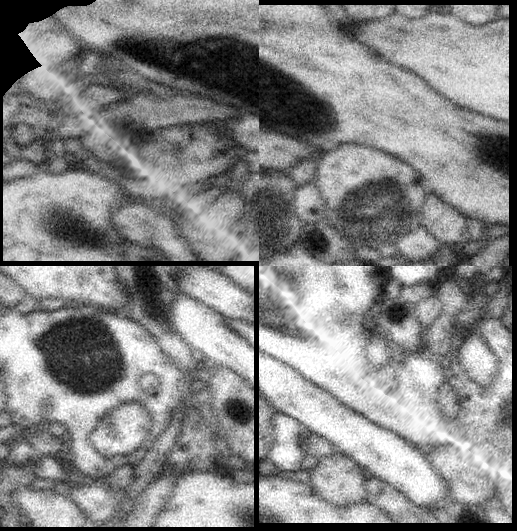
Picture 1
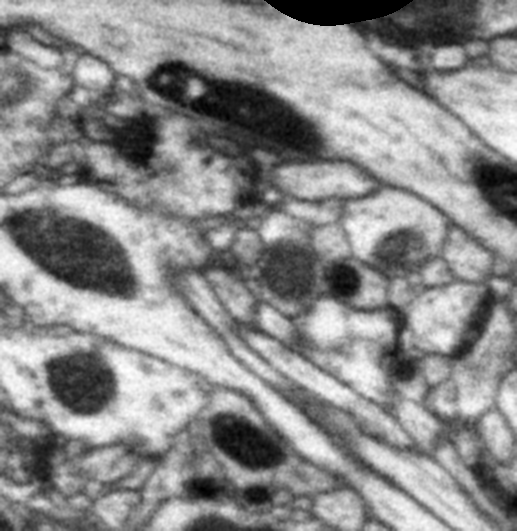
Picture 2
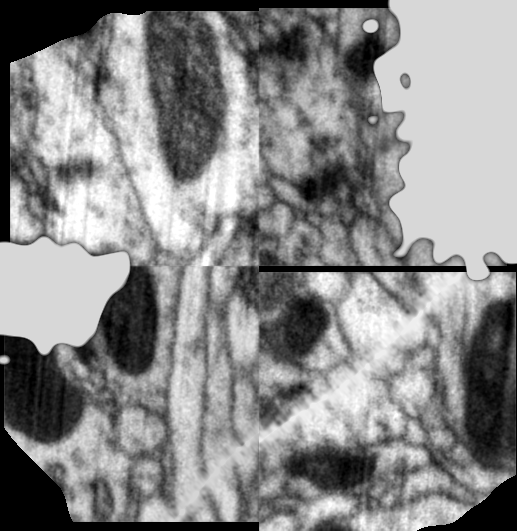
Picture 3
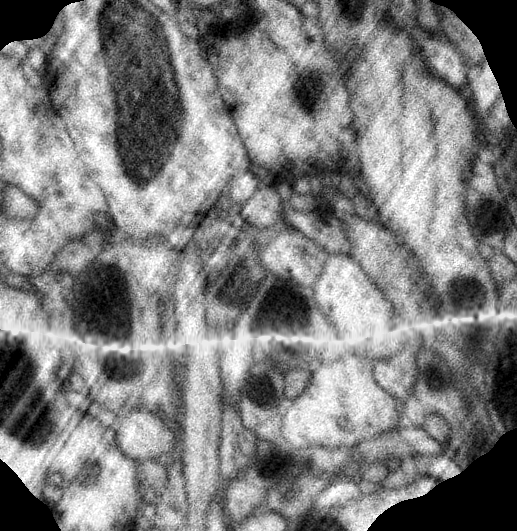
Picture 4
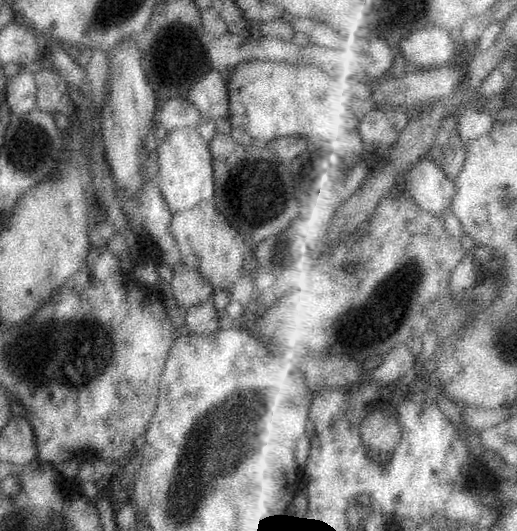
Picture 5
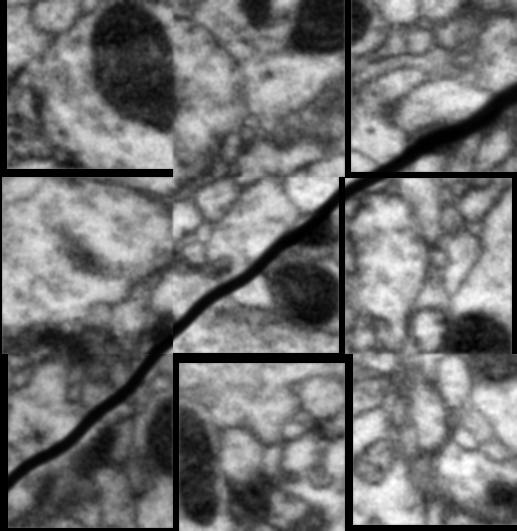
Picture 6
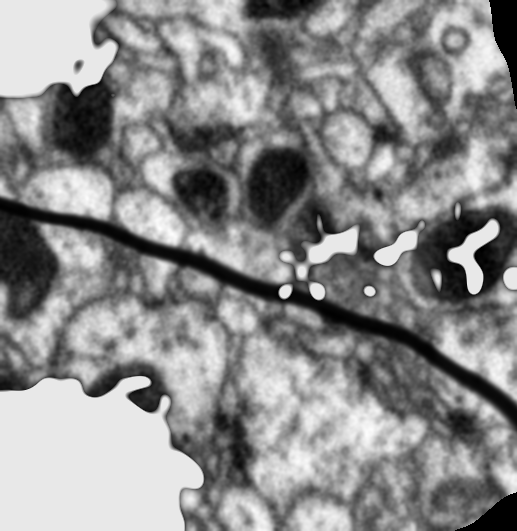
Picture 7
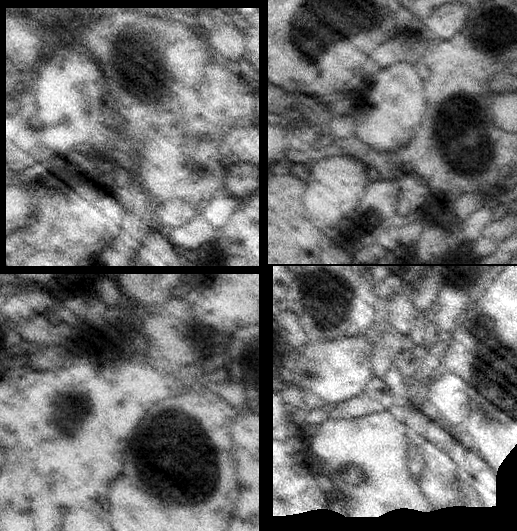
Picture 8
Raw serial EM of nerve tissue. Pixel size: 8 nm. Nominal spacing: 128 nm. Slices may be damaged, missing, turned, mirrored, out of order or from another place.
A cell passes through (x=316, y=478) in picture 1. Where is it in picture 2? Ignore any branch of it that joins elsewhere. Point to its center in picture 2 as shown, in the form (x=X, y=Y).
(x=344, y=510)

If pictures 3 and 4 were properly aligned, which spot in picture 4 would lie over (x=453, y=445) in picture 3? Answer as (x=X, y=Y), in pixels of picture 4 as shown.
(x=443, y=432)

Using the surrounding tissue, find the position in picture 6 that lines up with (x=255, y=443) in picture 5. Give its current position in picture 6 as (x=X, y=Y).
(x=66, y=273)

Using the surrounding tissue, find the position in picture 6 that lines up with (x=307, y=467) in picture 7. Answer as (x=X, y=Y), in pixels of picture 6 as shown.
(x=15, y=233)

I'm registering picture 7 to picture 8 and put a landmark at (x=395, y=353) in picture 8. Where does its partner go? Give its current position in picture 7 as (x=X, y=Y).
(x=307, y=95)

